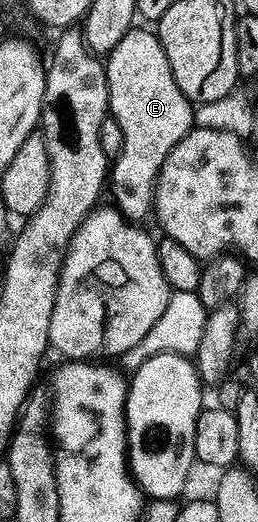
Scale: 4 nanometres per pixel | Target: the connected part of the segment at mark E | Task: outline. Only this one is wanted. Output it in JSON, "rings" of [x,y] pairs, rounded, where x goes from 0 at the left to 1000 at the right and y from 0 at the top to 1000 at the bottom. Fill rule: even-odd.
{"rings":[[[508,56],[473,73],[469,84],[411,113],[419,140],[419,203],[430,226],[481,257],[481,287],[446,307],[426,328],[426,366],[450,372],[446,395],[481,410],[484,420],[543,431],[554,420],[589,420],[605,393],[605,351],[620,328],[643,316],[659,293],[752,243],[752,201],[690,170],[674,138],[659,128],[651,100],[632,94],[605,63]]]}

